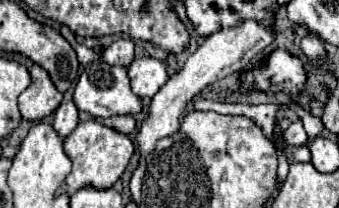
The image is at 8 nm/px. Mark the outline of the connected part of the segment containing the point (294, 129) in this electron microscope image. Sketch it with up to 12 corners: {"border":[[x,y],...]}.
{"border":[[294,121],[282,133],[288,147],[308,143],[302,121]]}

